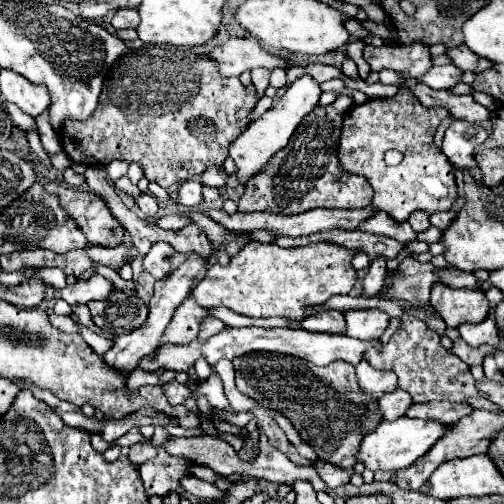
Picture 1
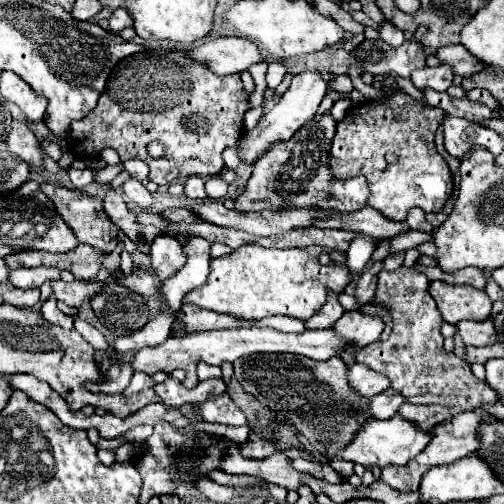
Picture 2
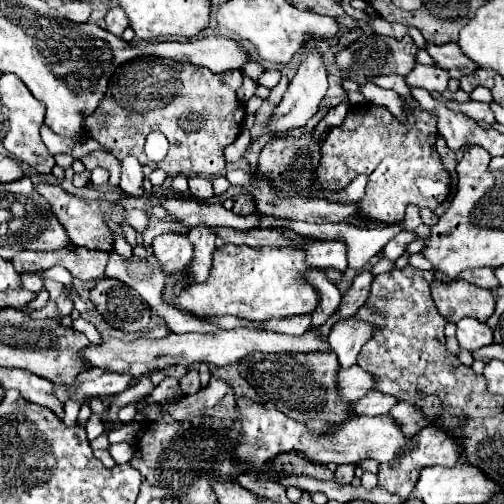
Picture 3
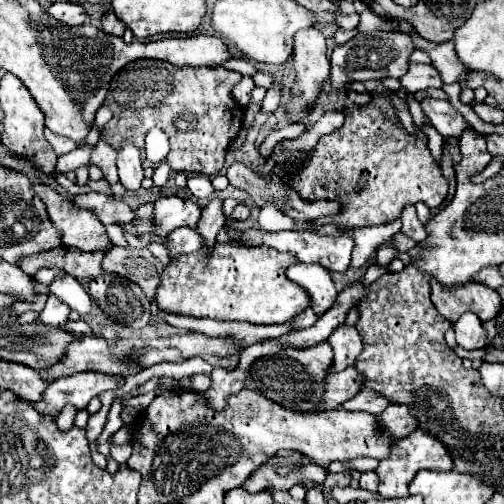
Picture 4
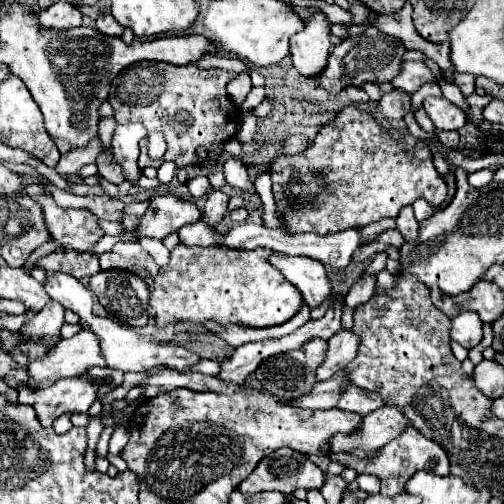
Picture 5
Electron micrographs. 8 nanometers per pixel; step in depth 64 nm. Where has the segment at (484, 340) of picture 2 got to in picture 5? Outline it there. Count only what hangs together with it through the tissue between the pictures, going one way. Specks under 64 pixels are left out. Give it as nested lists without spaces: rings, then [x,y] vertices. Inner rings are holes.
[[[460,312],[456,318],[452,318],[452,330],[450,338],[460,342],[466,350],[474,348],[482,340],[482,320],[476,312]]]

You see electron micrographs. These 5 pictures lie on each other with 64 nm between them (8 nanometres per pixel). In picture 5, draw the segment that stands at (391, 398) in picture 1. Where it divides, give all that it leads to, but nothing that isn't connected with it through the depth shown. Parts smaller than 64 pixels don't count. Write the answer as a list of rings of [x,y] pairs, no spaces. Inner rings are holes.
[[[350,386],[344,390],[344,396],[340,398],[336,408],[366,416],[368,412],[374,412],[376,408],[382,408],[382,406],[384,406],[384,402],[380,400],[380,396],[376,396],[376,392],[364,392],[362,388]]]

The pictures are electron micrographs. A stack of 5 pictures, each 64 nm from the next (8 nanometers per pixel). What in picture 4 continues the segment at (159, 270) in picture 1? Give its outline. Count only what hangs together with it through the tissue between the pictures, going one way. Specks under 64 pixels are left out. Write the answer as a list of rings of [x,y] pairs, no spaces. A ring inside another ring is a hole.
[[[176,228],[176,232],[170,232],[166,236],[164,248],[168,250],[168,258],[172,262],[182,254],[198,252],[202,248],[202,238],[194,228]]]

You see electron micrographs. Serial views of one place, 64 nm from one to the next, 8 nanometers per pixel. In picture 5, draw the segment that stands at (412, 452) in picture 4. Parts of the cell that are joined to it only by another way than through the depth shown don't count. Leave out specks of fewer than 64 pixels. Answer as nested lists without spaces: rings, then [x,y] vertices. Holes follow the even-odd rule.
[[[408,426],[404,434],[400,434],[398,438],[394,438],[392,442],[388,442],[378,456],[374,458],[356,458],[356,456],[350,456],[350,454],[334,454],[330,460],[334,462],[344,462],[348,468],[354,468],[358,474],[362,472],[368,472],[368,474],[374,474],[382,480],[382,494],[384,496],[396,496],[396,494],[402,494],[406,492],[404,484],[408,482],[408,478],[418,472],[418,470],[426,470],[430,466],[430,472],[434,474],[440,474],[440,476],[446,476],[450,474],[450,464],[448,464],[448,456],[446,452],[442,452],[442,448],[428,440],[426,436],[420,436],[420,432],[416,432],[416,428]]]

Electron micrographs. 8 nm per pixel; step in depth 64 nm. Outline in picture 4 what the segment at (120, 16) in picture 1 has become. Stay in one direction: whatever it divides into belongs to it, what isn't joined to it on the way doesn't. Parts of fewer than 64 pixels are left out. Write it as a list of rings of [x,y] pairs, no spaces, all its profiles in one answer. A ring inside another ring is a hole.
[[[110,10],[110,12],[106,12],[102,16],[102,30],[108,32],[108,34],[114,34],[114,36],[122,36],[124,30],[126,30],[126,26],[120,24],[120,18],[116,16],[116,12]]]

